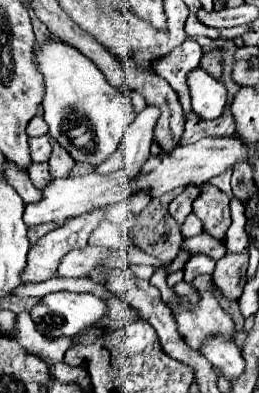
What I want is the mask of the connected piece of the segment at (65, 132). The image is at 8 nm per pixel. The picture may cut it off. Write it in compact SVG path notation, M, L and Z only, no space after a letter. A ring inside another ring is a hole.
M47 37L43 43L37 43L33 55L35 55L37 71L43 75L45 93L41 105L43 105L43 119L49 125L49 135L57 143L61 143L75 161L97 167L109 157L109 153L113 153L119 147L125 133L125 125L129 125L135 119L135 111L129 97L125 97L119 89L109 85L105 75L95 67L95 63L91 63L83 53L79 53L75 47L63 41Z

